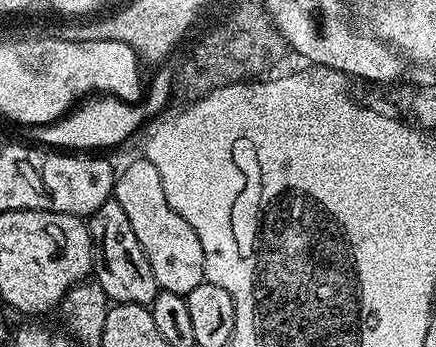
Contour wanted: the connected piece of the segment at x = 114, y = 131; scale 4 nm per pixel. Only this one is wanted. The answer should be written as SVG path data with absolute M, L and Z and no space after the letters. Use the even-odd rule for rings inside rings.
M167 65L158 68L153 77L153 89L135 103L127 103L113 96L92 96L82 100L63 118L51 124L36 126L32 131L34 142L64 151L100 151L115 147L127 140L135 131L140 132L151 120L158 118L175 89L175 73Z

